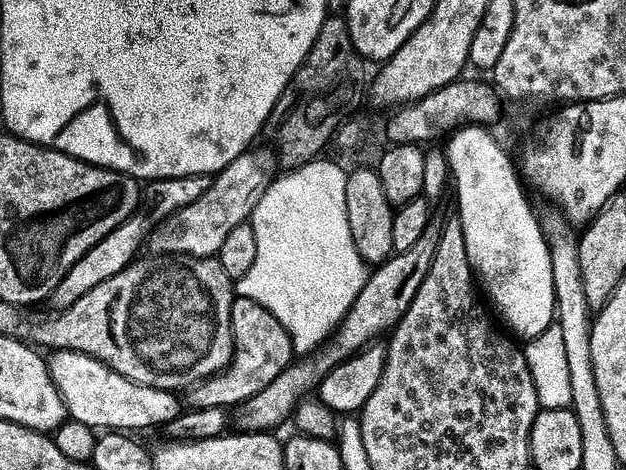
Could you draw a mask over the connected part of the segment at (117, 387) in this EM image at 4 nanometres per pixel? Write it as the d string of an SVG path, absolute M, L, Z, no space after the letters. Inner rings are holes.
M57 350L48 359L51 377L63 401L67 405L71 420L97 431L137 432L136 429L163 428L174 422L184 412L180 397L164 389L142 387L106 367L100 360L81 352Z

